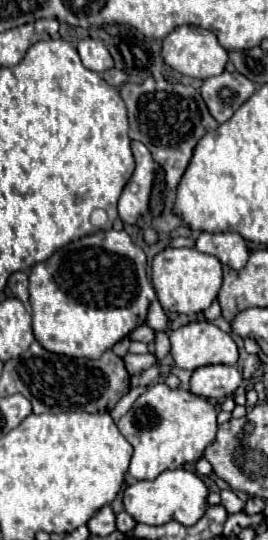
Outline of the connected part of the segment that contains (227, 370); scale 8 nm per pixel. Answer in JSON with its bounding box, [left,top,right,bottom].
[191,365,241,399]

